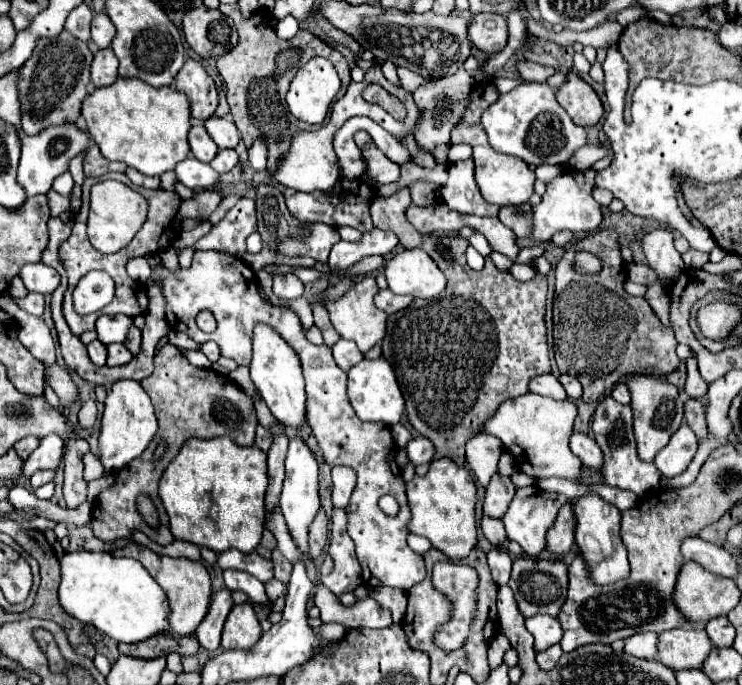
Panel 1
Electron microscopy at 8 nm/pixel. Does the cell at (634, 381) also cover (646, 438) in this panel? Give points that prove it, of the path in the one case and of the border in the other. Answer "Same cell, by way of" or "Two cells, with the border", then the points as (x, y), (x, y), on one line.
Same cell, by way of (648, 411)

